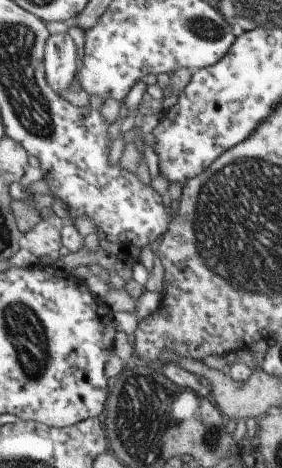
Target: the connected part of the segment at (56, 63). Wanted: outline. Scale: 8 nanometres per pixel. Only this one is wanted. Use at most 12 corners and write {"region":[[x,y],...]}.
{"region":[[52,34],[45,47],[50,87],[65,93],[78,79],[78,45]]}

